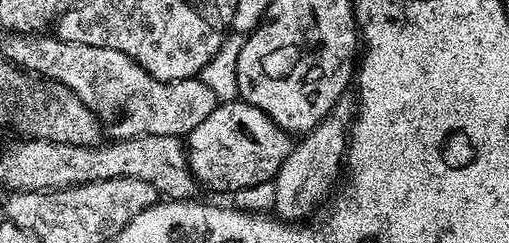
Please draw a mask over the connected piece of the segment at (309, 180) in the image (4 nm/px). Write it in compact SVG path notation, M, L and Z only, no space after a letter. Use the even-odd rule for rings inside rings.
M346 91L331 107L328 115L294 144L293 150L289 152L287 159L279 167L276 177L273 178L275 203L272 212L282 221L304 222L326 200L330 192L329 187L337 175L337 168L340 165L342 168L343 158L347 153L347 126L354 117L355 97L354 94L352 97L352 92Z

